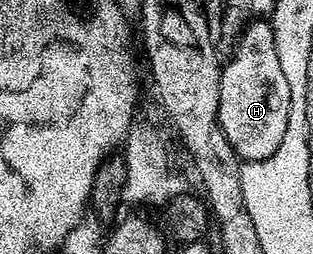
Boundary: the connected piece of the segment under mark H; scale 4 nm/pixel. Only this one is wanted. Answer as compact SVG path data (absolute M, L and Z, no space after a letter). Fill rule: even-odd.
M252 21L239 36L231 60L222 64L219 120L229 145L240 160L252 163L268 159L279 148L289 125L289 81L281 70L284 56L277 49L270 22Z

